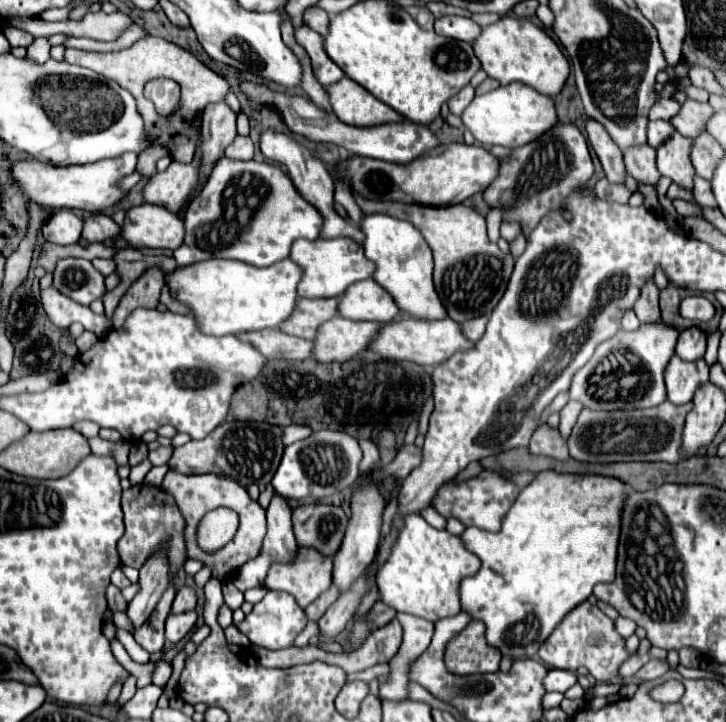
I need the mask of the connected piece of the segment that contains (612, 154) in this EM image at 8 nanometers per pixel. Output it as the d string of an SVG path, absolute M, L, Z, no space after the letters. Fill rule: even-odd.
M590 120L586 124L586 132L588 132L590 144L592 144L596 156L602 162L606 180L612 184L624 184L626 168L624 168L624 160L622 160L622 150L612 142L612 138L606 134L604 126L600 126L598 122Z

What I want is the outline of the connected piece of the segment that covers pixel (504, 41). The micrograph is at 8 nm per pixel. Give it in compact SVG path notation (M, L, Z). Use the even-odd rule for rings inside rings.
M502 16L496 24L482 28L482 34L472 42L478 60L486 74L502 86L524 82L546 96L556 96L570 76L570 62L558 44L536 24L518 16Z

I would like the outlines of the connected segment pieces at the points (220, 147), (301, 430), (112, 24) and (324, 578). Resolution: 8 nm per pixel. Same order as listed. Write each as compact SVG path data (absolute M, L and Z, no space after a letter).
M208 104L202 114L202 144L200 144L200 184L204 184L216 166L216 162L224 156L224 148L236 138L236 114L228 108L228 104Z
M292 424L283 429L282 441L285 446L300 440L300 438L307 438L312 434L312 430L307 425Z
M88 12L82 20L64 20L64 22L44 22L40 18L10 18L10 26L22 28L32 36L52 36L52 34L68 34L68 36L86 36L94 40L118 40L122 32L126 32L134 20L124 12Z
M302 546L296 552L296 562L288 562L288 566L278 564L268 570L268 590L282 590L296 598L296 602L306 608L314 598L326 592L332 584L332 558L324 558L318 550L304 550Z

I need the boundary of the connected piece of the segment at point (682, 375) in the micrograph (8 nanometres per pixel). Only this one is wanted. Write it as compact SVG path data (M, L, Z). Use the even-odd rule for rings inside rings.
M674 354L664 370L664 380L668 388L668 400L672 404L688 404L696 388L708 380L708 364L704 358L696 362L684 362Z

